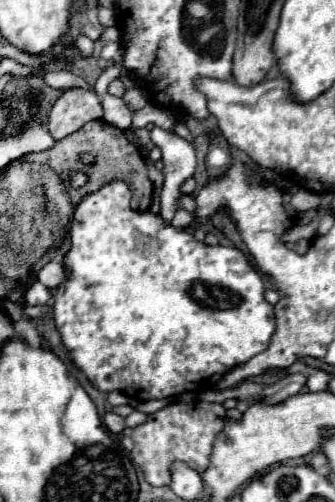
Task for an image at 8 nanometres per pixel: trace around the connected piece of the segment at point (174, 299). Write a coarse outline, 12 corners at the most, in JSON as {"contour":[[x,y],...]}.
{"contour":[[79,202],[61,342],[145,402],[267,350],[251,258]]}

